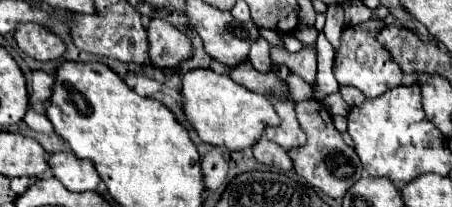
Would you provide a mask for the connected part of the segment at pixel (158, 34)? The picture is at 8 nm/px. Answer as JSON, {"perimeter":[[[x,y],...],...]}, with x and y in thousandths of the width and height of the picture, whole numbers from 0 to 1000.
{"perimeter":[[[343,82],[325,130],[330,295],[343,324],[387,324],[396,295],[423,275],[423,198],[378,111]]]}

